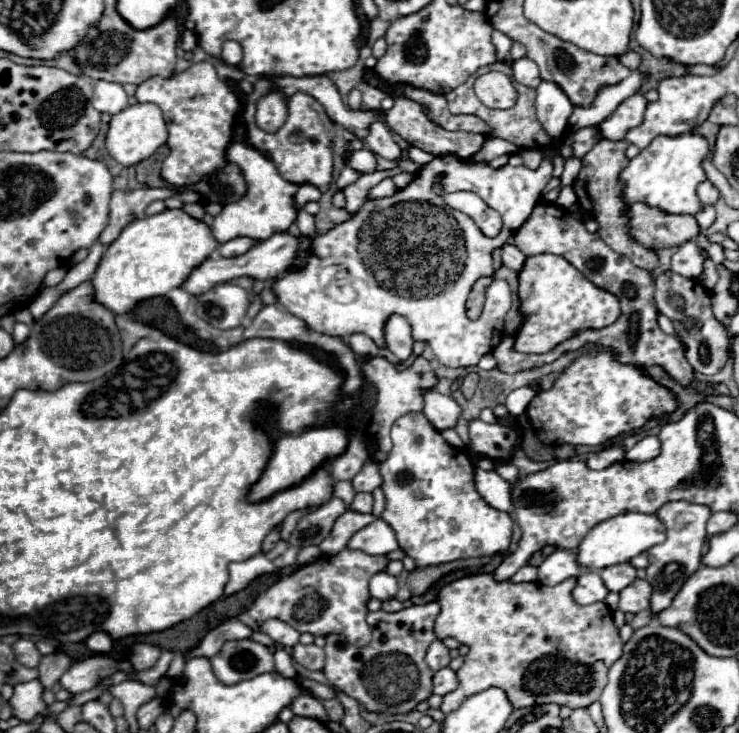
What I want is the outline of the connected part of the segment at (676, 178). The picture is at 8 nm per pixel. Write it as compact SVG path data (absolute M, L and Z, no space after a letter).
M698 133L682 135L658 135L646 149L642 149L622 171L622 181L626 183L624 197L628 203L642 201L650 207L658 207L666 213L690 213L694 215L702 203L696 195L698 183L706 181L702 161L706 159L710 145L706 137Z

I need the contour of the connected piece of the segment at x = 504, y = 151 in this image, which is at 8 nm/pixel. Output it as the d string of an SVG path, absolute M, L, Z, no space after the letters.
M486 137L482 149L480 149L478 153L474 153L474 155L470 157L470 161L472 161L472 163L488 163L488 161L492 161L494 157L514 155L514 153L518 153L518 151L520 151L520 149L518 149L514 143L510 143L510 141L504 141L504 139L498 139L498 137Z

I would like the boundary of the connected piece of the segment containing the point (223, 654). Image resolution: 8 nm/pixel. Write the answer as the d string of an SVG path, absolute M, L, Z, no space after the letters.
M226 641L222 651L212 657L212 669L222 683L236 685L238 681L254 679L262 673L272 673L274 657L268 647L256 641Z

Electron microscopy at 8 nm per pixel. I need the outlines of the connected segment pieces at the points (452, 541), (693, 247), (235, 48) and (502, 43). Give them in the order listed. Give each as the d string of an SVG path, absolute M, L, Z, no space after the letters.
M406 413L392 425L392 451L386 461L380 463L382 473L382 491L386 497L386 509L382 519L396 533L398 547L416 561L418 569L428 565L442 565L456 559L468 557L492 557L496 553L508 555L512 541L512 519L508 513L496 511L486 505L476 491L474 483L474 463L462 449L454 449L444 441L440 431L436 431L424 413Z
M686 241L684 245L678 247L678 251L672 257L672 271L682 277L698 279L704 271L704 261L706 261L706 257L702 255L698 243Z
M226 41L222 47L222 61L228 65L238 65L242 61L242 47L236 41Z
M494 31L494 33L492 33L492 43L494 43L496 51L498 51L498 59L500 59L502 63L506 63L506 65L512 65L512 63L514 63L514 61L512 61L512 57L510 57L512 41L510 41L504 33Z

